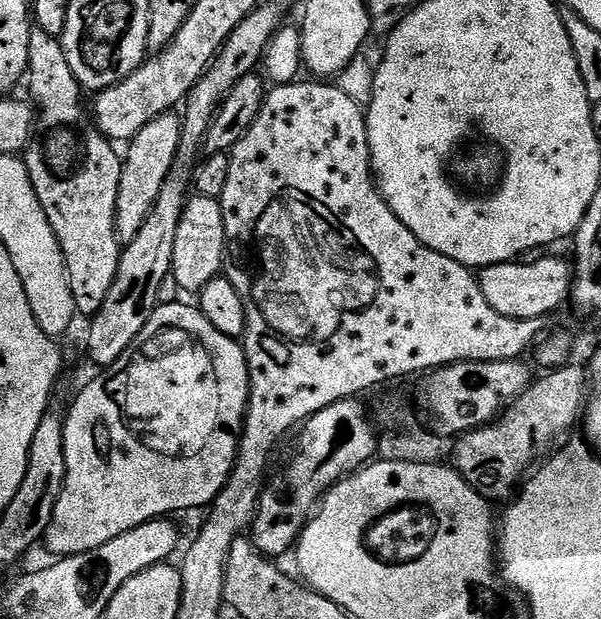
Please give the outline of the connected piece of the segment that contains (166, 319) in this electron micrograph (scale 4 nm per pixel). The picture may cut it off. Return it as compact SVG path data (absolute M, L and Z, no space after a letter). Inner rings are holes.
M184 302L159 305L133 341L131 348L99 374L101 376L97 380L90 381L77 394L72 409L66 412L64 421L66 478L58 502L52 511L48 531L44 533L42 541L43 547L48 547L56 558L94 550L94 546L102 546L102 542L110 542L110 538L118 538L118 534L126 534L126 530L134 530L151 520L168 518L176 514L172 512L188 512L191 508L207 509L226 486L226 482L232 476L232 468L236 465L238 433L243 429L244 417L248 411L248 363L241 341L222 334L222 330L214 330L214 326L210 326L210 322L202 315L199 307L192 305L191 308ZM192 420L200 428L192 428Z

